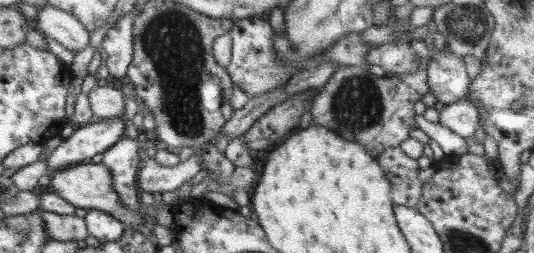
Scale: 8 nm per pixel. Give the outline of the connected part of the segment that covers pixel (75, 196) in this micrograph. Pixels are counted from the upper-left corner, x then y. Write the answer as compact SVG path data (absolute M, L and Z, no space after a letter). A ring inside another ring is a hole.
M83 162L74 166L65 167L55 172L51 179L49 189L58 194L64 201L69 202L78 208L97 209L119 219L126 228L137 228L139 225L146 224L144 216L139 212L131 212L123 206L119 200L119 194L113 188L113 180L109 170L103 163Z

